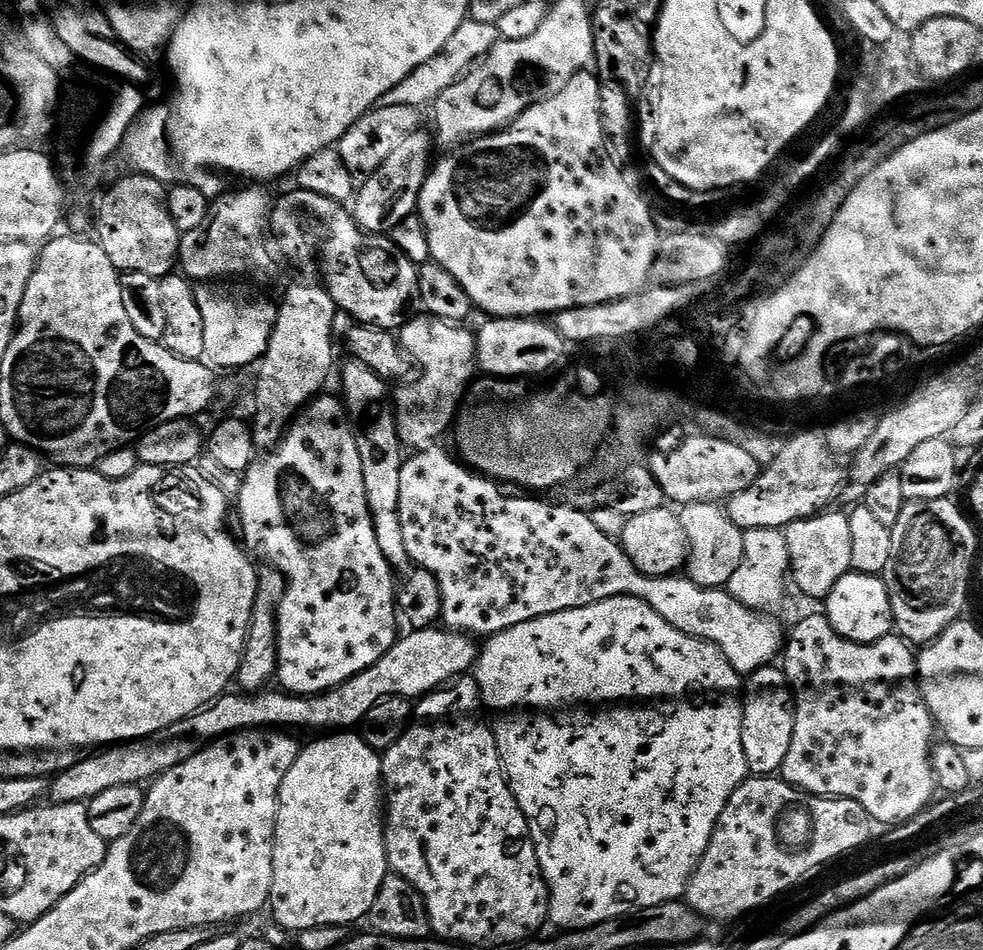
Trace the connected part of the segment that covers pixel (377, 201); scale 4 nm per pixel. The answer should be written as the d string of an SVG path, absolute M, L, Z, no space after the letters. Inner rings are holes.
M414 131L388 155L386 162L374 174L362 180L355 189L355 197L350 204L351 214L359 228L373 234L391 234L398 222L417 211L422 186L434 160L434 156L431 156L432 148L434 149L434 136L431 131Z

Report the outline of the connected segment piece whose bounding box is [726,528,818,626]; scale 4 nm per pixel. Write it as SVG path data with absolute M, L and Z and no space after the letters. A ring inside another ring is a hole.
M759 528L744 532L742 562L738 566L738 570L734 570L734 578L730 578L730 582L726 585L728 595L738 603L745 604L753 612L770 616L784 626L791 626L817 615L817 601L807 598L797 599L790 591L788 562L789 554L781 529ZM788 588L790 593L788 593Z

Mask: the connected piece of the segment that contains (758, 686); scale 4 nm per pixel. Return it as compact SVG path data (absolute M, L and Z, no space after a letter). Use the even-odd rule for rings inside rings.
M776 666L762 667L746 680L746 695L742 700L742 750L746 754L749 773L756 778L768 778L779 773L786 750L790 750L790 738L794 738L796 702L791 688L785 684L783 671Z

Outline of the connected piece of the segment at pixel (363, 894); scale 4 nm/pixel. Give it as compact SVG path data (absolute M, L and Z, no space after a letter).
M328 734L313 739L316 741L301 751L282 778L272 841L270 912L272 908L273 918L292 934L315 927L343 928L355 920L363 921L390 872L384 849L382 760L362 737L352 735L356 734Z

